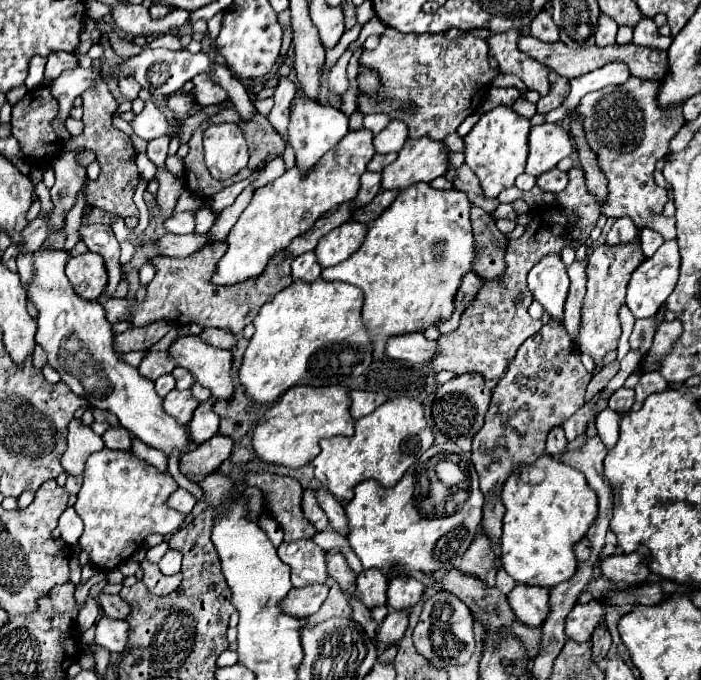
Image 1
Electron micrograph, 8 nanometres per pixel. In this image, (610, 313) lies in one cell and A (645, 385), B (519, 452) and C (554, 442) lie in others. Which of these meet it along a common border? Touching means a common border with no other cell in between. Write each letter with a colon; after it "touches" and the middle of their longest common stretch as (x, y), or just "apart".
A: apart
B: touches (575, 345)
C: apart

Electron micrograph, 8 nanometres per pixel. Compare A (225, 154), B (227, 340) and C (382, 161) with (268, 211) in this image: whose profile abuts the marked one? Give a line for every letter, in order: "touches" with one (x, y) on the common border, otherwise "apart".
A: apart
B: apart
C: touches (370, 160)

